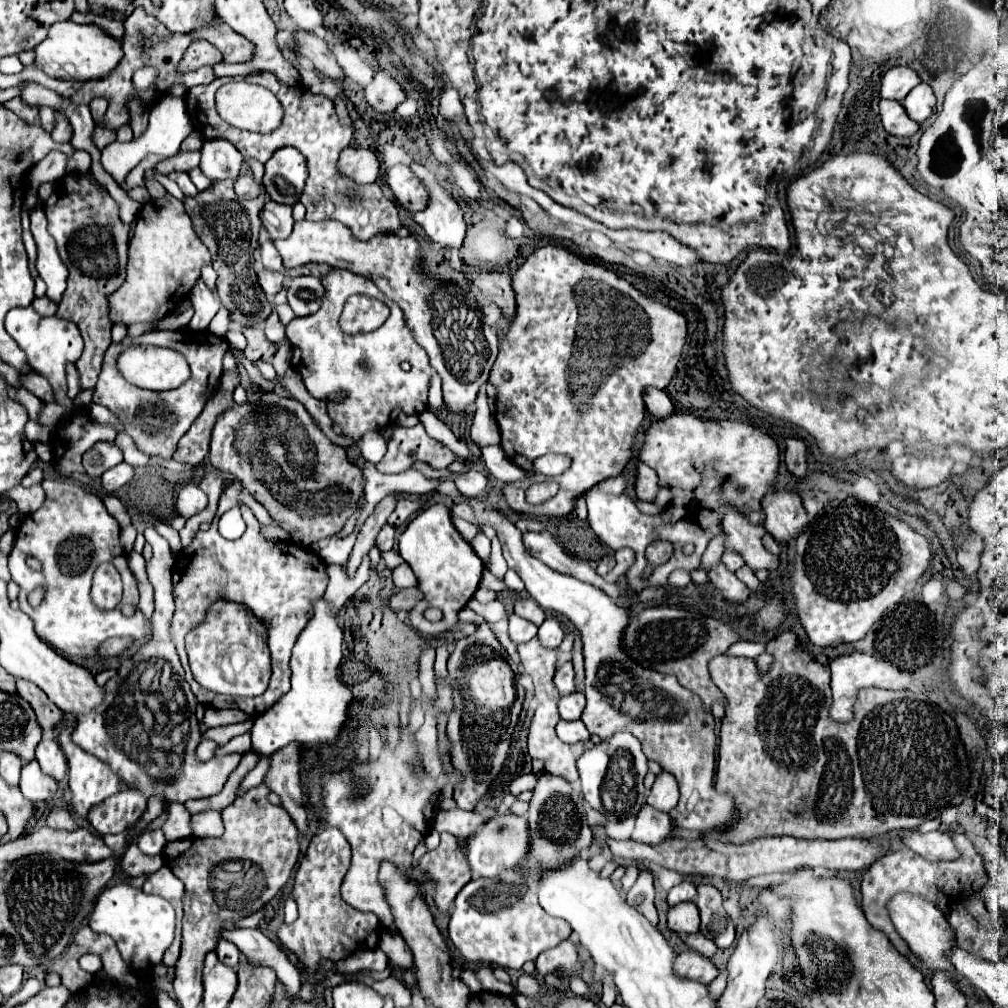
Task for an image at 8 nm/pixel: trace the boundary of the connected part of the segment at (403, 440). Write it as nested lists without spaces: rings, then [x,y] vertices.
[[[395,423],[389,449],[379,461],[377,471],[401,473],[407,471],[413,461],[425,461],[435,469],[445,469],[455,461],[455,455],[443,443],[431,439],[421,423],[415,427],[401,427]]]

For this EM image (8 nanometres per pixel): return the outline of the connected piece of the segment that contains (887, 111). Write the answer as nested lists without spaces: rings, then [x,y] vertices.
[[[881,99],[879,109],[881,109],[881,121],[883,121],[885,131],[895,135],[895,137],[911,137],[921,127],[919,123],[909,119],[909,115],[905,113],[905,109],[903,109],[903,105],[899,101]]]

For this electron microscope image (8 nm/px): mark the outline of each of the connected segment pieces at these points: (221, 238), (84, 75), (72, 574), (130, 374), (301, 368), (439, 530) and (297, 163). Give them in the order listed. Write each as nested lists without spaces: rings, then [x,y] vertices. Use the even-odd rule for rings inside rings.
[[[215,181],[211,189],[197,193],[195,197],[183,199],[185,209],[193,221],[197,237],[205,243],[211,253],[213,269],[217,271],[217,293],[229,311],[229,319],[241,327],[255,327],[271,315],[271,305],[265,299],[263,289],[257,283],[253,271],[253,251],[257,247],[257,235],[261,227],[259,211],[261,201],[237,201],[233,181]]]
[[[73,21],[53,23],[49,27],[47,39],[35,47],[37,59],[35,65],[45,71],[49,77],[65,79],[65,81],[89,81],[89,79],[103,79],[111,73],[123,57],[123,49],[119,39],[107,35],[99,25],[85,23],[77,25]]]
[[[73,479],[43,481],[43,489],[45,503],[35,513],[21,517],[21,525],[15,531],[17,541],[9,555],[11,577],[21,587],[19,609],[33,619],[35,633],[43,641],[69,657],[95,659],[99,643],[109,637],[143,639],[151,625],[145,621],[141,611],[135,611],[131,617],[123,615],[121,607],[115,607],[113,611],[101,611],[89,597],[93,571],[97,565],[111,561],[123,577],[123,595],[133,595],[133,605],[139,601],[137,581],[127,565],[127,555],[119,545],[119,523],[109,515],[103,501],[93,491],[85,491]],[[27,555],[33,555],[41,561],[41,571],[27,567]],[[37,587],[43,587],[45,595],[37,607],[31,607],[27,595]]]
[[[151,345],[129,347],[123,351],[119,355],[119,371],[129,383],[153,391],[175,389],[191,375],[189,363],[181,353]]]
[[[333,269],[327,277],[323,277],[323,287],[323,307],[309,317],[293,319],[287,325],[287,337],[293,345],[291,367],[295,373],[301,375],[307,391],[315,399],[323,401],[329,393],[335,393],[339,389],[347,391],[345,401],[329,403],[327,407],[327,415],[331,417],[333,425],[341,427],[343,437],[359,441],[361,435],[365,435],[367,431],[379,429],[381,413],[383,427],[391,425],[399,413],[423,413],[427,409],[427,391],[433,369],[429,365],[427,353],[411,337],[401,309],[395,303],[391,303],[391,299],[387,299],[371,279],[345,269]],[[353,293],[363,293],[381,299],[391,309],[389,319],[371,333],[343,333],[339,327],[339,315],[343,311],[345,299]],[[403,361],[411,363],[411,371],[403,371],[399,367]],[[351,371],[355,371],[355,379],[351,379]]]
[[[431,505],[421,511],[399,537],[399,553],[409,563],[417,577],[417,589],[423,593],[423,599],[409,611],[409,625],[419,631],[423,637],[439,637],[457,627],[457,613],[467,605],[473,593],[479,587],[483,561],[475,555],[473,547],[459,537],[459,531],[451,523],[451,513],[445,505]],[[427,607],[439,607],[443,611],[443,621],[429,623],[423,617]]]
[[[281,147],[265,163],[263,185],[271,201],[295,205],[307,179],[305,157],[293,147]]]

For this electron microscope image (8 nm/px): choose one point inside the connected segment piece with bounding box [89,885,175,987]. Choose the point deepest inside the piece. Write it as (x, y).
(142, 925)

